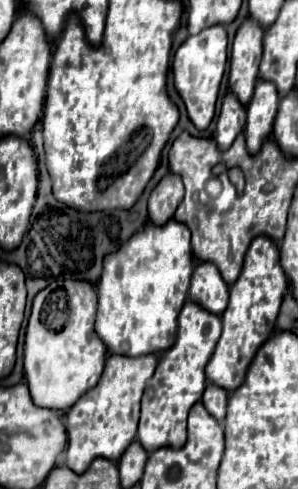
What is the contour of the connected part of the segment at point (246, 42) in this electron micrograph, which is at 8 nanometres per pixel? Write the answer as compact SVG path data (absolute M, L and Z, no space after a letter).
M247 18L237 30L237 36L233 40L229 70L229 88L243 106L247 106L253 96L261 54L263 54L263 28L255 20Z

